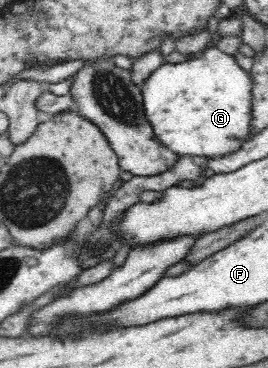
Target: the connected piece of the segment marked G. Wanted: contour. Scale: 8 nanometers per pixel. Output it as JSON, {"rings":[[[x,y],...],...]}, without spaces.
{"rings":[[[212,44],[200,55],[178,64],[163,64],[150,74],[140,87],[145,120],[153,128],[156,140],[159,138],[161,144],[165,144],[177,156],[222,157],[239,149],[250,134],[252,86],[251,76],[239,66],[236,58],[224,54]]]}

